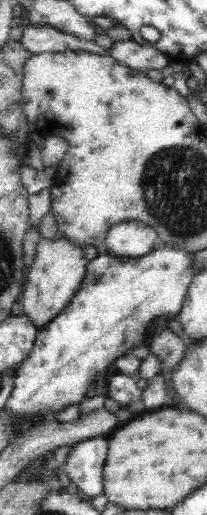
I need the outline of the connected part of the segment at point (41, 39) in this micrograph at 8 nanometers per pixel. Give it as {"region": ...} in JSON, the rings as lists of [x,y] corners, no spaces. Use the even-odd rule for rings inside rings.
{"region":[[[27,25],[19,41],[24,49],[31,54],[83,50],[97,55],[109,55],[108,49],[97,45],[95,42],[79,40],[75,36],[51,26]]]}

